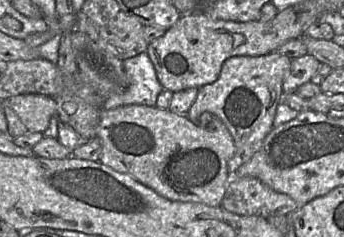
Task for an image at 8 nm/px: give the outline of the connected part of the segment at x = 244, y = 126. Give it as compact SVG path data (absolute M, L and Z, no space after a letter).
M277 51L261 56L233 56L222 65L219 78L199 88L196 100L187 112L187 117L196 125L204 112L217 116L231 133L235 153L228 162L231 174L247 163L261 148L267 134L274 127L277 106L284 102L283 81L292 59Z

